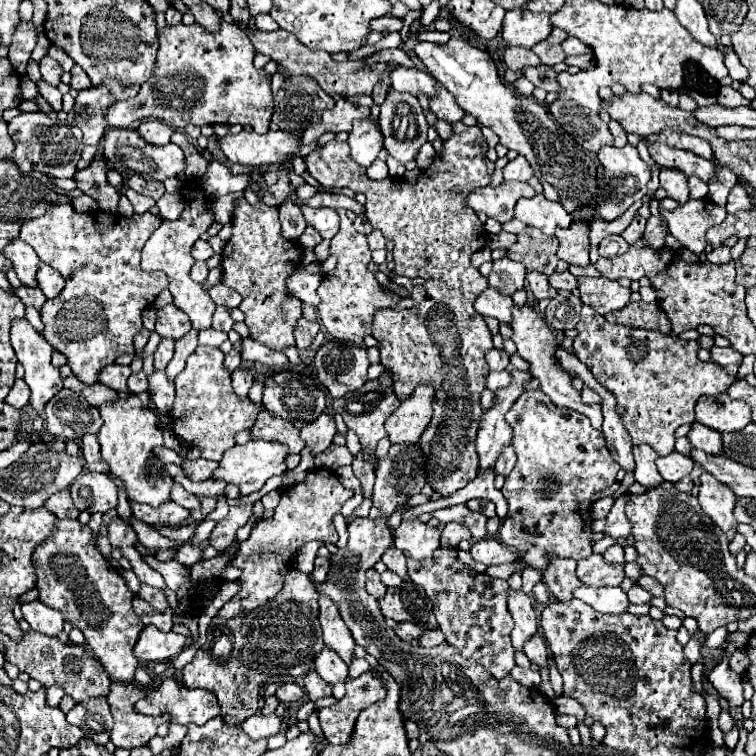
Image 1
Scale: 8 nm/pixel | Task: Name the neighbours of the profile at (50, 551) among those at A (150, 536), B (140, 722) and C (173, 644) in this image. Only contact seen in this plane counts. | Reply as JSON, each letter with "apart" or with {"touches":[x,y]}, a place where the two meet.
{"A":"apart","B":{"touches":[121,681]},"C":{"touches":[135,645]}}

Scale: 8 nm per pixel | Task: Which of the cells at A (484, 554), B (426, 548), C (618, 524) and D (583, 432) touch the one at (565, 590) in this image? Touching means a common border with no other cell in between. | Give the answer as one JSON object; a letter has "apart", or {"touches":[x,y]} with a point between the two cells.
{"A":"apart","B":"apart","C":"apart","D":{"touches":[559,556]}}

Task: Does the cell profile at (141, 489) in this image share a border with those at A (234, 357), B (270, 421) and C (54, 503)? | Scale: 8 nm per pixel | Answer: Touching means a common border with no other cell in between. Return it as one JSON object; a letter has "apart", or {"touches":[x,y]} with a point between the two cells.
{"A":"apart","B":"apart","C":"apart"}

